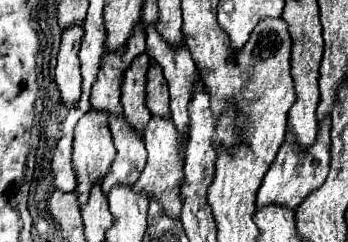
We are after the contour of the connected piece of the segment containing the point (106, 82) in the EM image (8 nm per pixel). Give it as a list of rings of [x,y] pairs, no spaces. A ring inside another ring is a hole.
[[[141,23],[133,33],[133,39],[125,43],[117,55],[109,55],[109,59],[101,59],[101,69],[97,75],[97,83],[91,91],[91,109],[107,113],[107,117],[121,117],[121,81],[123,73],[131,65],[135,57],[145,53],[145,31],[141,31]]]

